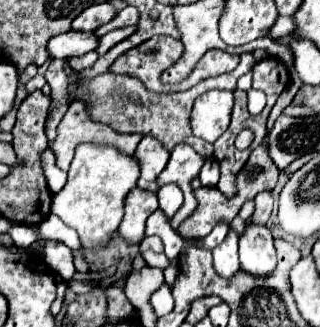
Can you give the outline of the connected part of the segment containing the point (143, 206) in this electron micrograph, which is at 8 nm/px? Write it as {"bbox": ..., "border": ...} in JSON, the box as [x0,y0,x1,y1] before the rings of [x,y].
{"bbox":[119,188,157,246],"border":[[[133,188],[125,198],[125,218],[119,226],[119,236],[127,244],[139,246],[145,238],[145,220],[157,210],[157,196],[141,188]]]}

